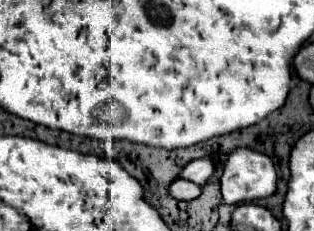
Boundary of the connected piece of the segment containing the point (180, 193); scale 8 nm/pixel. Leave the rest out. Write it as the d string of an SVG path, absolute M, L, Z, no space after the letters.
M177 178L171 186L169 186L169 192L173 198L177 200L195 200L199 194L201 194L201 186L189 182L189 180L181 180Z

